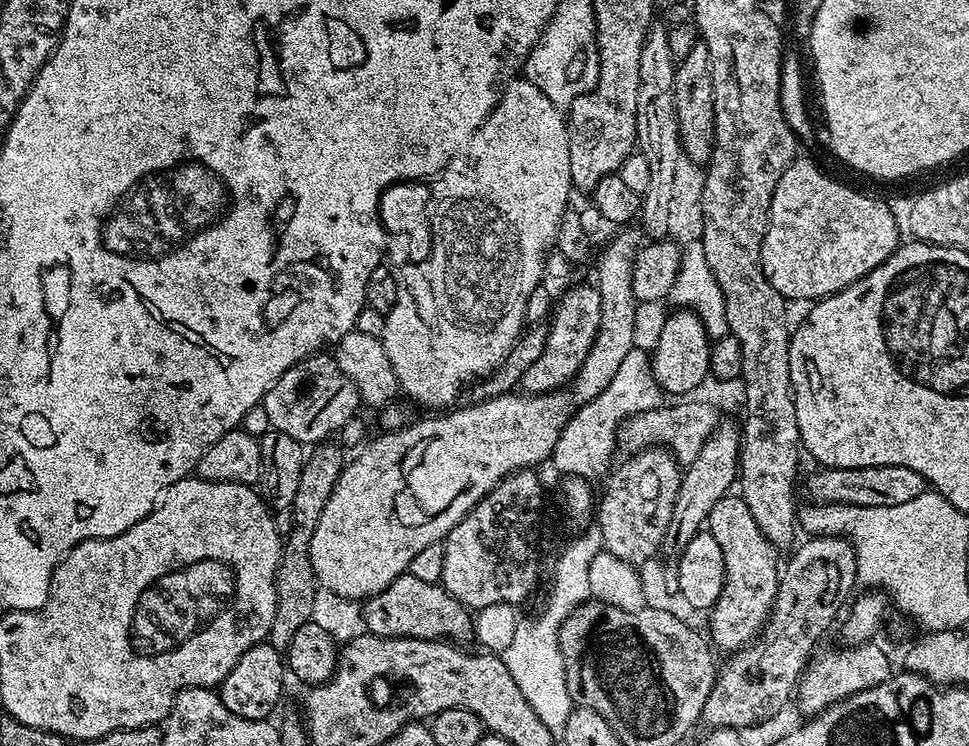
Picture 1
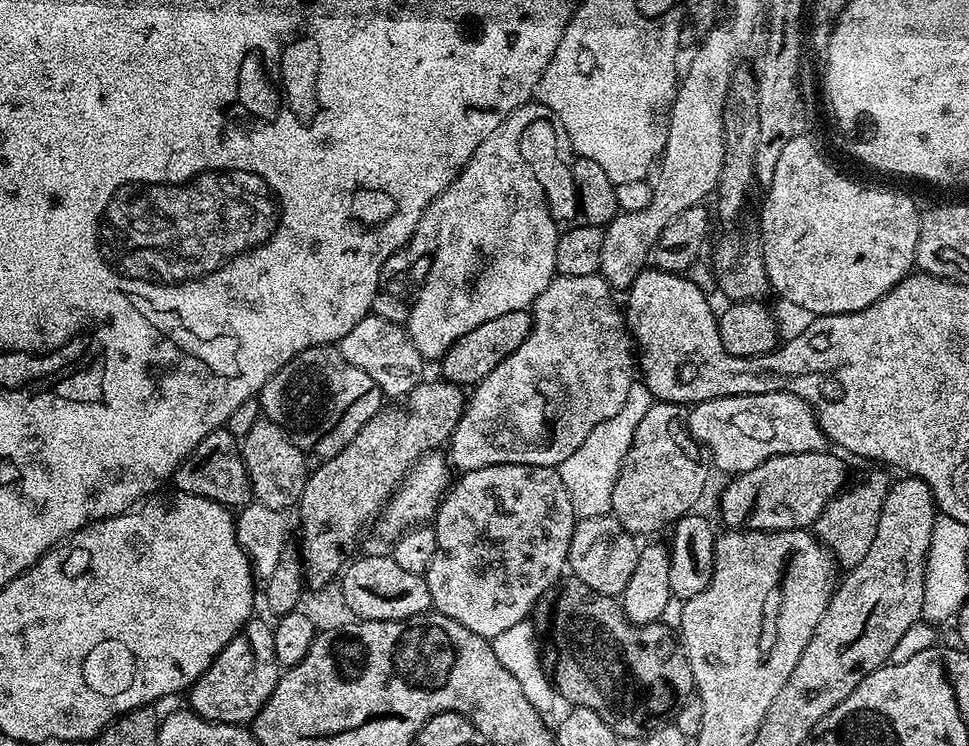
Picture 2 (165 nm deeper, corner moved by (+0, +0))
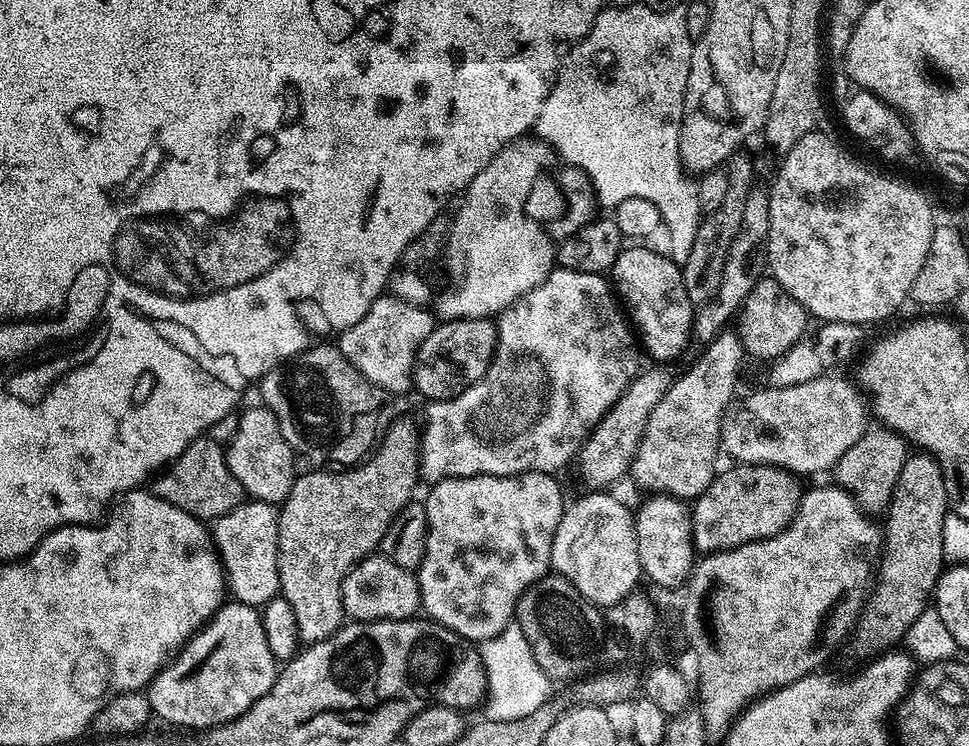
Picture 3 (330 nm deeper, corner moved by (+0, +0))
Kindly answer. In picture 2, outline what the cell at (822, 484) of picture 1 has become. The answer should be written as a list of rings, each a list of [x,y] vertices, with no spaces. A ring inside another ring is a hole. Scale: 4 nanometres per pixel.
[[[825,450],[823,452],[803,452],[802,454],[782,454],[770,458],[766,462],[762,462],[758,466],[754,466],[754,470],[746,470],[745,472],[733,475],[732,480],[723,485],[723,492],[720,495],[720,511],[719,519],[724,519],[723,527],[728,530],[755,530],[757,532],[785,532],[791,528],[807,529],[809,526],[815,525],[818,514],[822,514],[822,510],[839,492],[843,492],[848,480],[848,468],[836,456],[831,456],[831,451]]]

